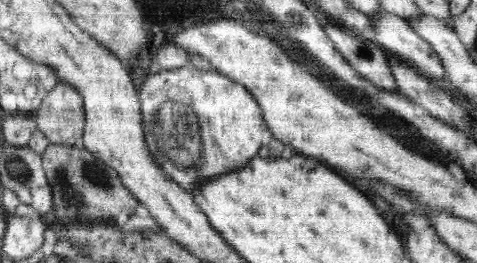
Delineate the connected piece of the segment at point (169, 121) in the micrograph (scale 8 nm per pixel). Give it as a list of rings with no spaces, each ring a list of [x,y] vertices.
[[[195,66],[177,69],[160,69],[158,73],[146,75],[138,91],[141,103],[142,129],[146,145],[154,160],[181,188],[191,192],[193,186],[241,168],[258,156],[265,132],[269,130],[262,117],[261,107],[253,95],[240,84],[233,82],[214,67],[202,71]]]

